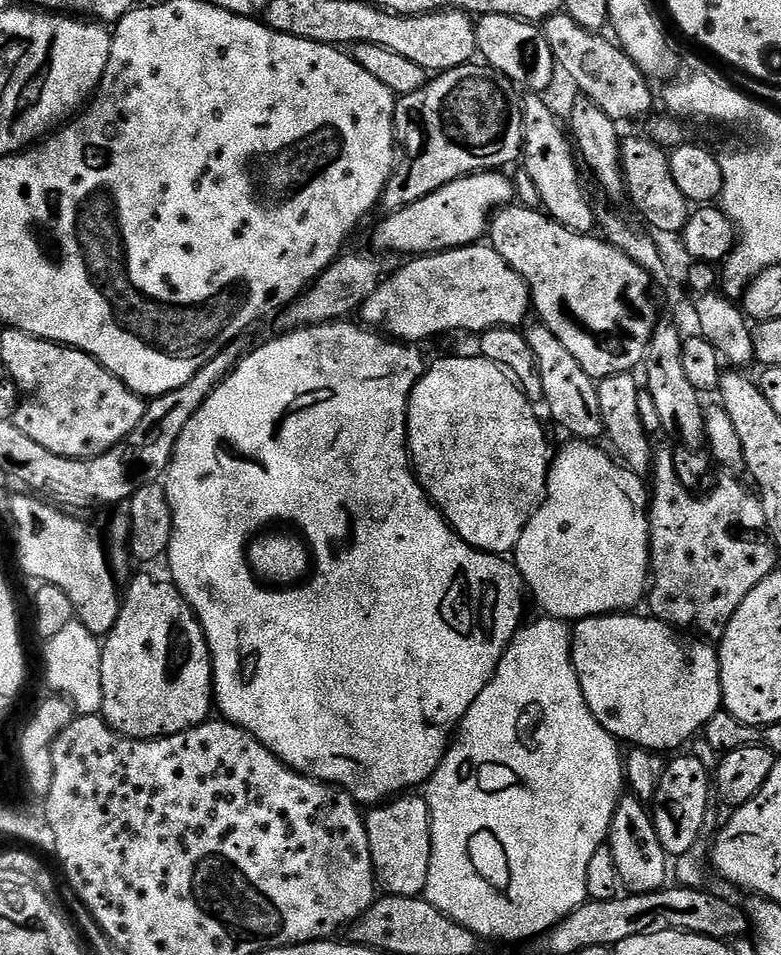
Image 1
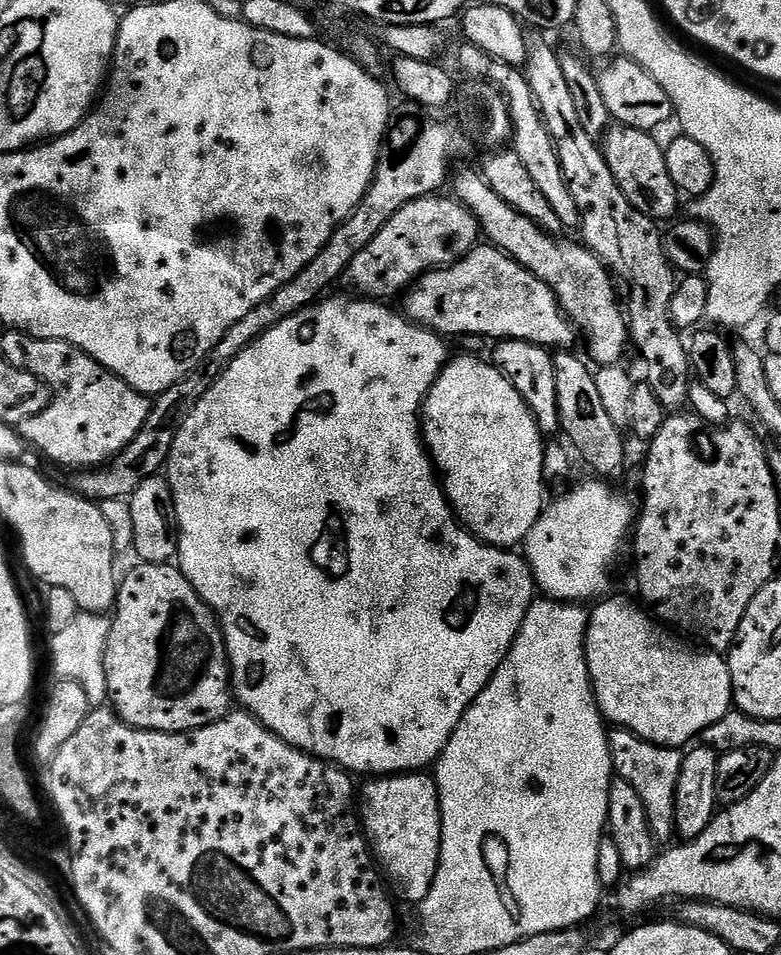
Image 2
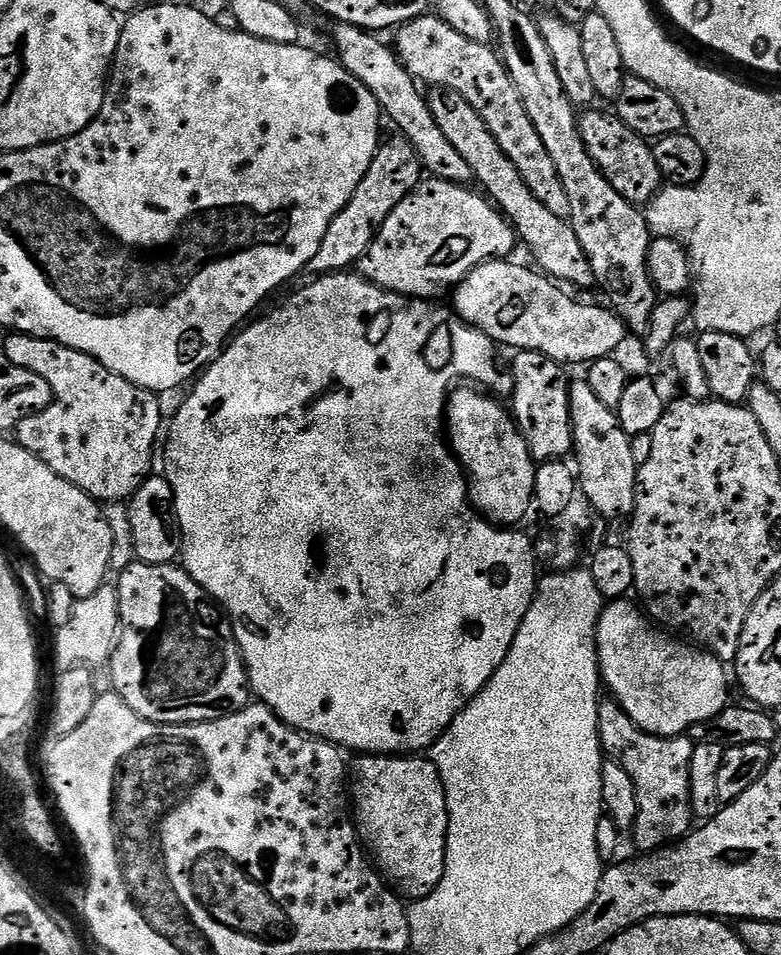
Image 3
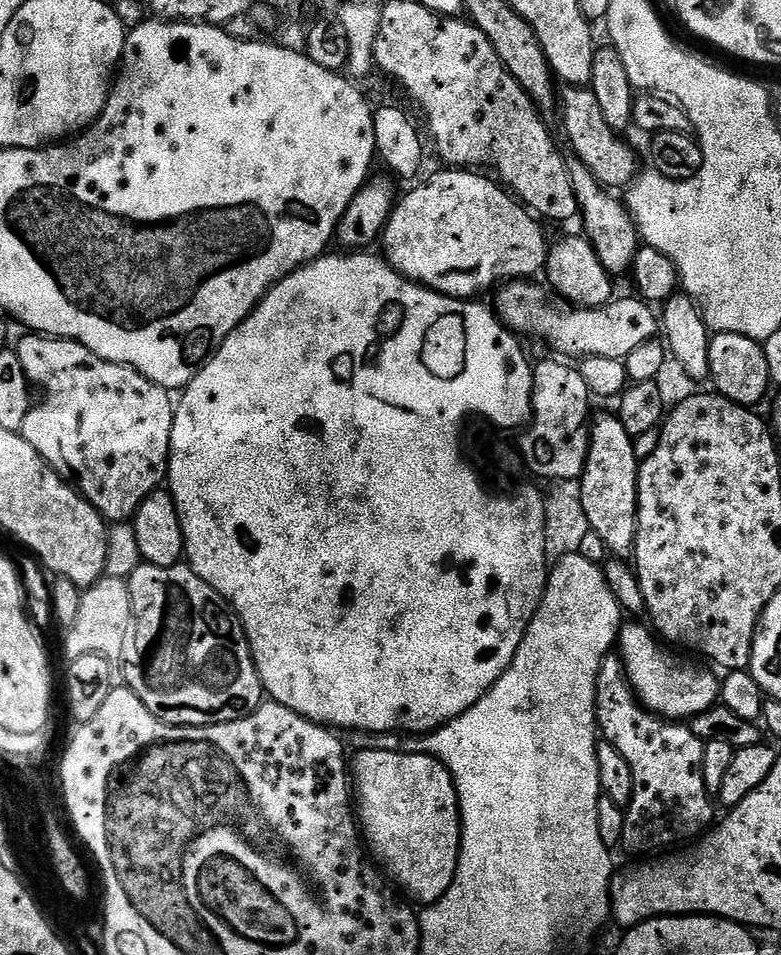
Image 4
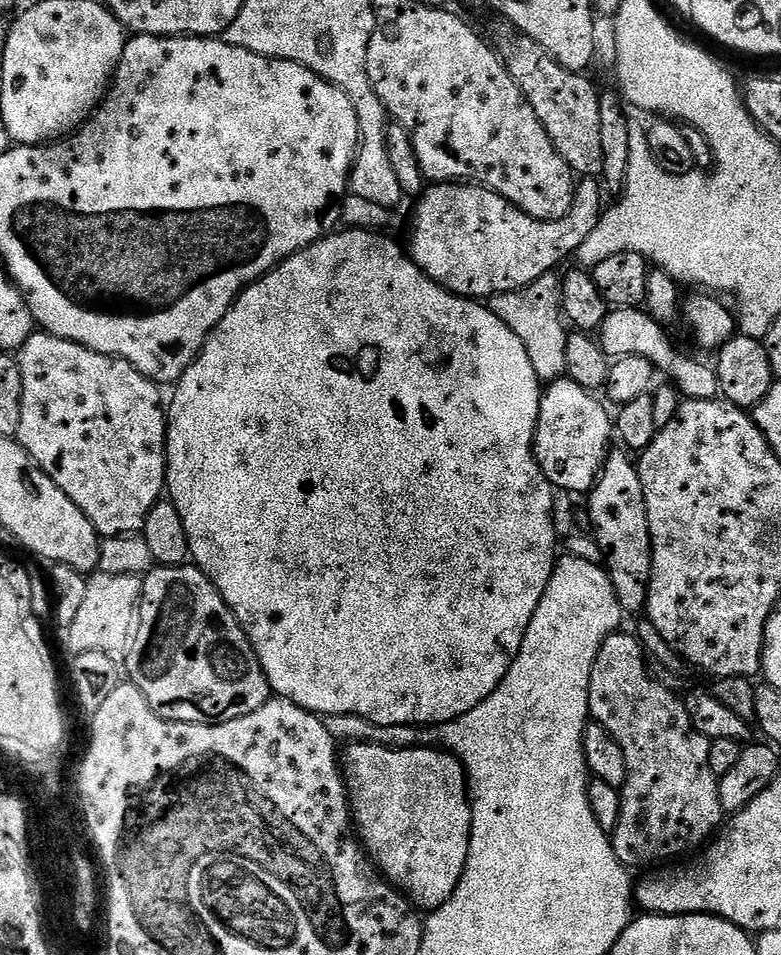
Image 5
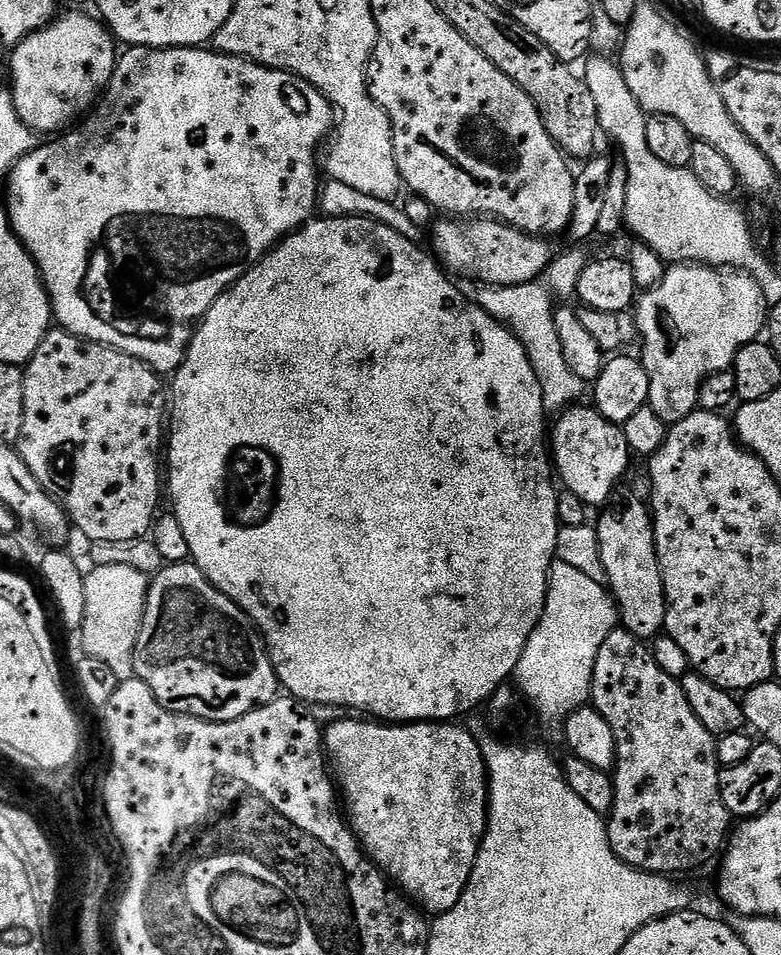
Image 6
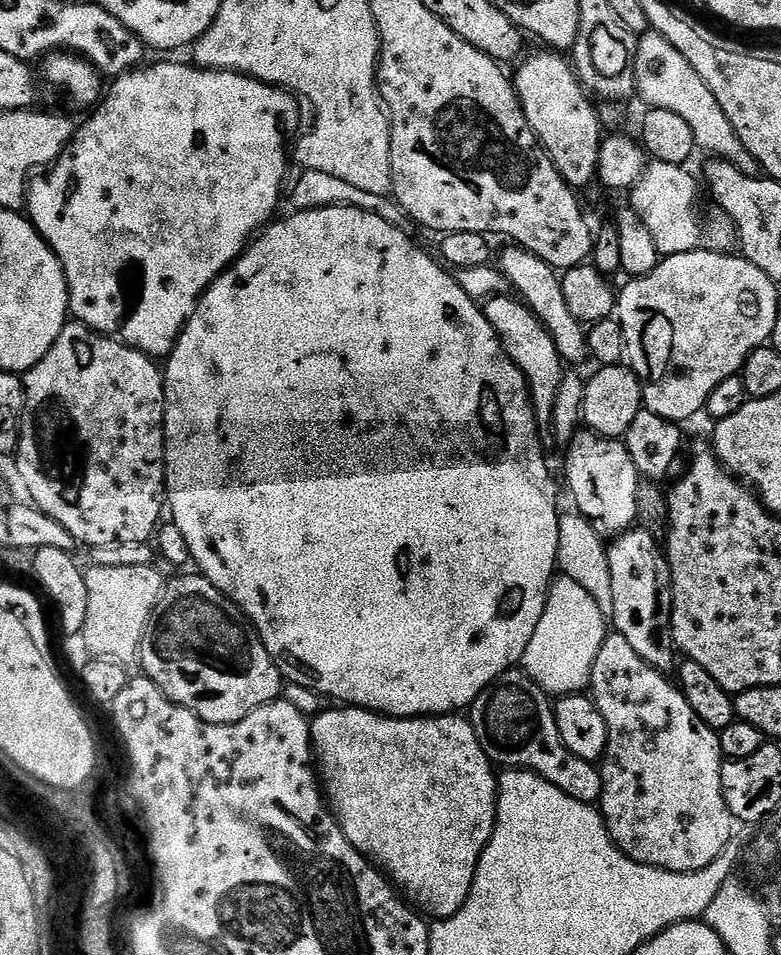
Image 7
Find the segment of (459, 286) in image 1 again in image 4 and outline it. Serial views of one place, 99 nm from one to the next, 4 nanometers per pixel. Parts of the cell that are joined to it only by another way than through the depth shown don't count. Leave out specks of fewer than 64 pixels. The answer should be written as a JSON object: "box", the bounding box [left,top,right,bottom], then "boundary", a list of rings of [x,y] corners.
{"box":[494,282,658,361],"boundary":[[[536,282],[505,283],[495,293],[497,296],[494,312],[505,328],[521,337],[537,336],[538,339],[545,340],[556,351],[553,353],[561,357],[597,356],[625,361],[638,346],[657,339],[658,316],[655,311],[652,313],[651,303],[639,298],[633,300],[614,298],[601,308],[572,308],[567,310],[568,312],[563,312],[548,301],[549,293],[543,287],[540,289],[538,285],[532,283]]]}

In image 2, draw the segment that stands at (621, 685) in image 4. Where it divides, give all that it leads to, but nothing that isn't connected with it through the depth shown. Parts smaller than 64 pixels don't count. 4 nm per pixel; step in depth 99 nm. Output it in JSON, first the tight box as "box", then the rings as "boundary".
{"box":[608,727,684,841],"boundary":[[[613,727],[608,733],[608,749],[612,755],[612,771],[617,777],[630,786],[642,797],[642,806],[646,806],[646,822],[650,826],[650,834],[656,841],[673,839],[676,836],[676,819],[674,818],[674,790],[678,790],[678,770],[682,770],[684,752],[679,748],[667,748],[655,745],[654,742],[644,741],[636,733],[628,729]]]}

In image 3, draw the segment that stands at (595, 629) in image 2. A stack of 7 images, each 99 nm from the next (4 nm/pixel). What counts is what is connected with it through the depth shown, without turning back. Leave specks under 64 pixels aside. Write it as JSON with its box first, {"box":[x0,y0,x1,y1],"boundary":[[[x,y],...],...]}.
{"box":[596,599,729,737],"boundary":[[[613,599],[601,611],[596,636],[601,681],[640,729],[658,737],[685,735],[694,725],[707,723],[729,705],[727,667],[711,652],[654,627],[653,621],[630,600]]]}

